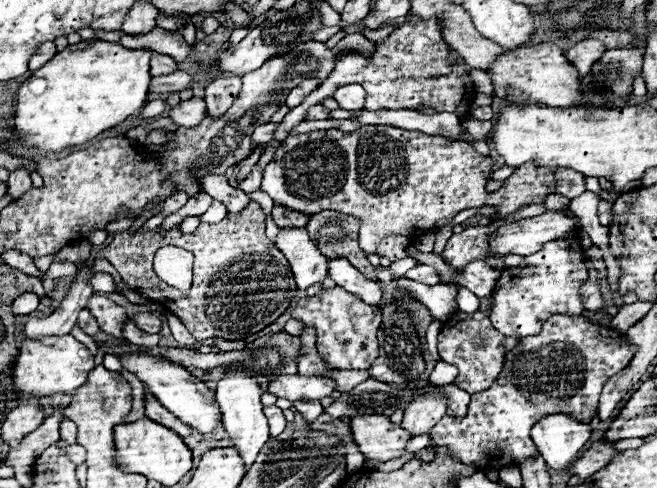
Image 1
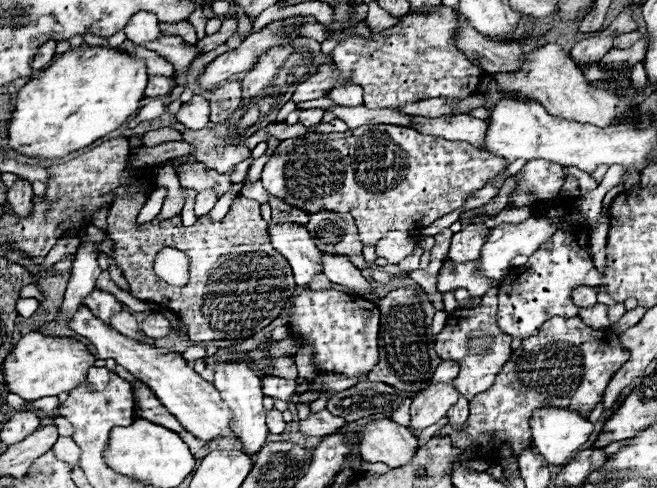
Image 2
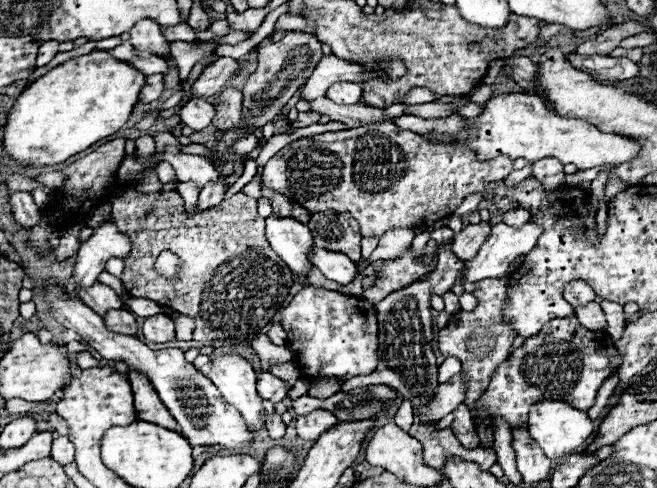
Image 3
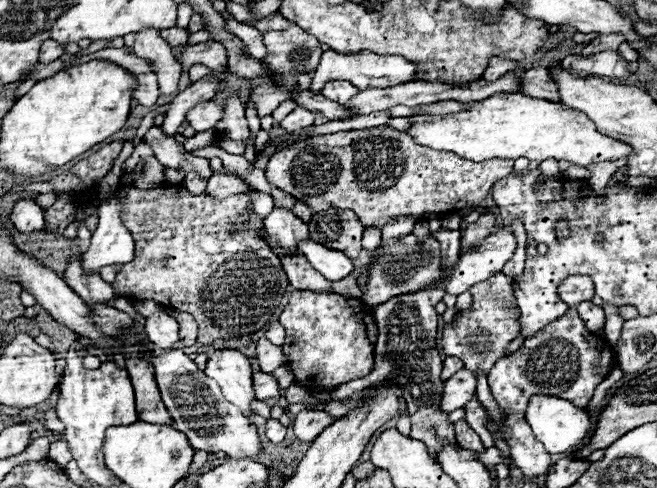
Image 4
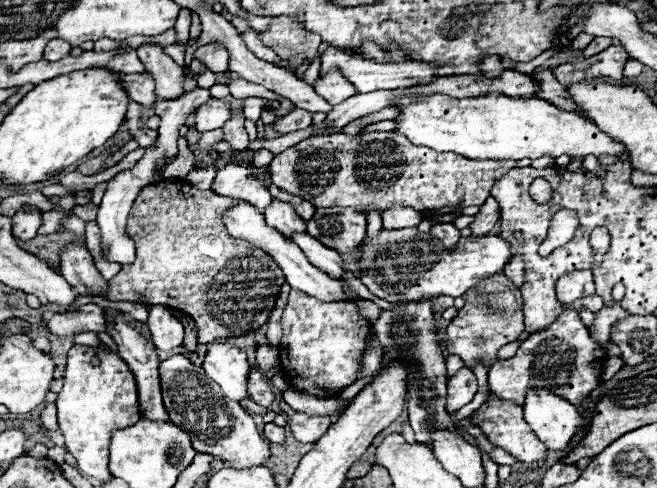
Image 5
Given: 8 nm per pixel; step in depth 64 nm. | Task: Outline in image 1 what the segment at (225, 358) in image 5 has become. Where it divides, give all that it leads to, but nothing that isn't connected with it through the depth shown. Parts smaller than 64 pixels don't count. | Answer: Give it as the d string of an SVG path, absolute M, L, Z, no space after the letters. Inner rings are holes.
M226 370L224 376L218 380L218 386L216 386L216 398L218 398L220 408L222 408L224 428L230 434L230 438L234 440L234 448L244 458L246 468L250 468L254 464L260 448L270 438L268 422L266 422L266 416L262 412L264 406L260 402L260 396L262 396L260 382L256 380L256 376L248 374L246 370Z

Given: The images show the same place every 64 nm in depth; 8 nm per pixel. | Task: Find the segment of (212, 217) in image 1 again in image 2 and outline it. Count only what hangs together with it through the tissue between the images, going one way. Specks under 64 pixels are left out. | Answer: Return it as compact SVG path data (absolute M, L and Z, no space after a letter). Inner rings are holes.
M244 181L233 184L232 191L227 192L221 198L219 198L218 202L215 204L215 207L209 212L209 216L212 218L212 220L219 221L226 215L232 204L232 200L241 192L244 185L243 182Z

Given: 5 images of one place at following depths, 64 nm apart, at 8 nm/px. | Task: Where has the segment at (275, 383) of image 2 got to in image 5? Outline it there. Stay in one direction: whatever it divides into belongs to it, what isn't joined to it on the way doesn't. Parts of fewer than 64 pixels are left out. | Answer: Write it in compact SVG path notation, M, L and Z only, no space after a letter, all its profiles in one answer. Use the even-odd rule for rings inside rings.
M250 368L250 374L248 374L248 396L250 400L254 400L264 408L268 408L274 402L274 392L270 382L256 368Z

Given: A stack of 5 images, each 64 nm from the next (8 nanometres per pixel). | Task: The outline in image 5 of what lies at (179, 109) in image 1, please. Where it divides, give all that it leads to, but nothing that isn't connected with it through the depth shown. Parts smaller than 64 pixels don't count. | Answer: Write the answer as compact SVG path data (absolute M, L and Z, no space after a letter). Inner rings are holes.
M208 100L195 113L195 127L200 132L222 128L232 118L232 106L222 100Z

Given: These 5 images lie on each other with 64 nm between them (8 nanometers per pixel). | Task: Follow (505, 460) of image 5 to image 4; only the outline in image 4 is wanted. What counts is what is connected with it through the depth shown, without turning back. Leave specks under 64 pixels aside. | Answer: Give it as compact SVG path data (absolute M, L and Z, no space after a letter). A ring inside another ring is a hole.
M492 446L492 448L488 448L486 452L482 452L482 454L478 454L478 458L488 466L488 464L502 464L504 462L504 458L502 458L502 452L496 448L496 446Z

